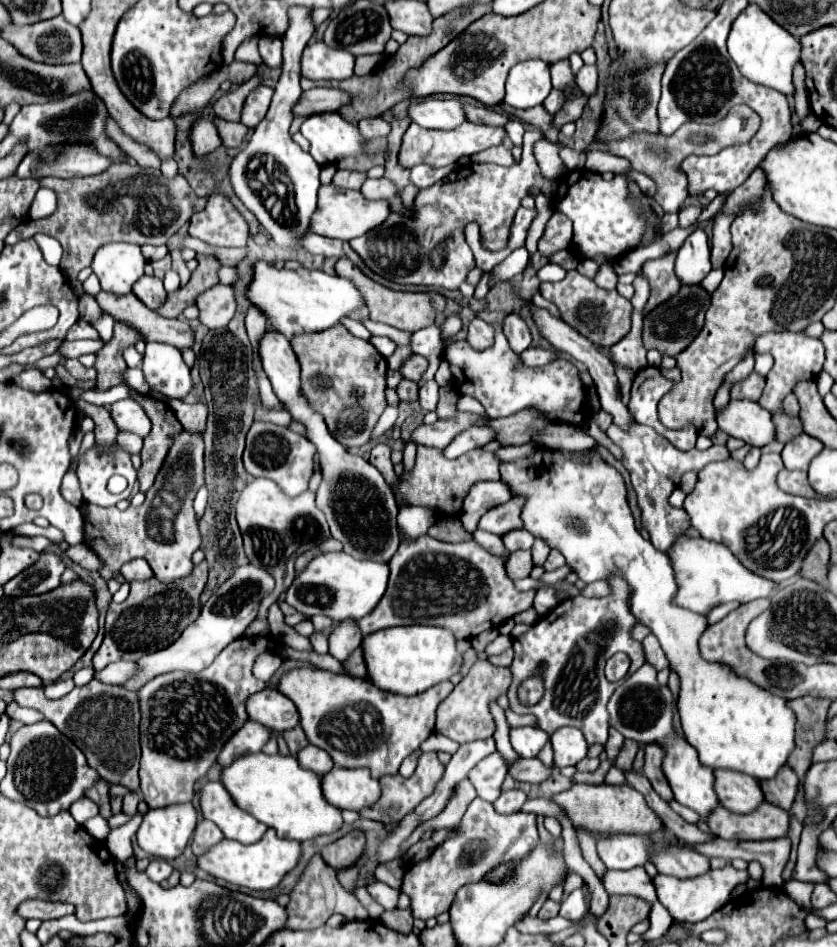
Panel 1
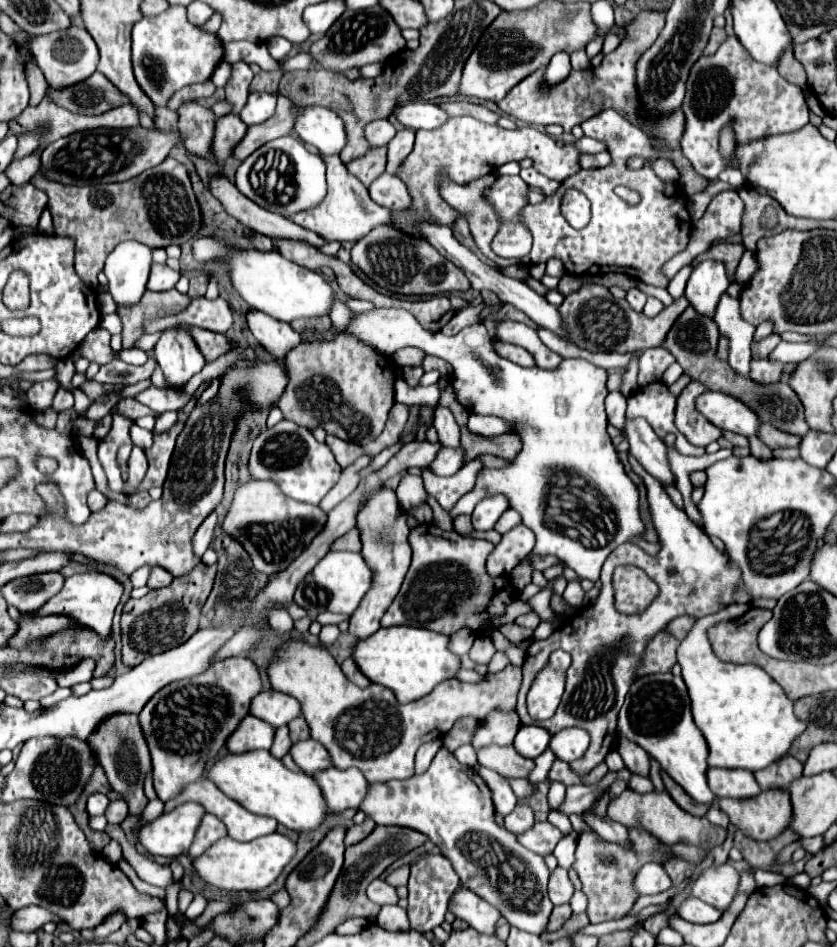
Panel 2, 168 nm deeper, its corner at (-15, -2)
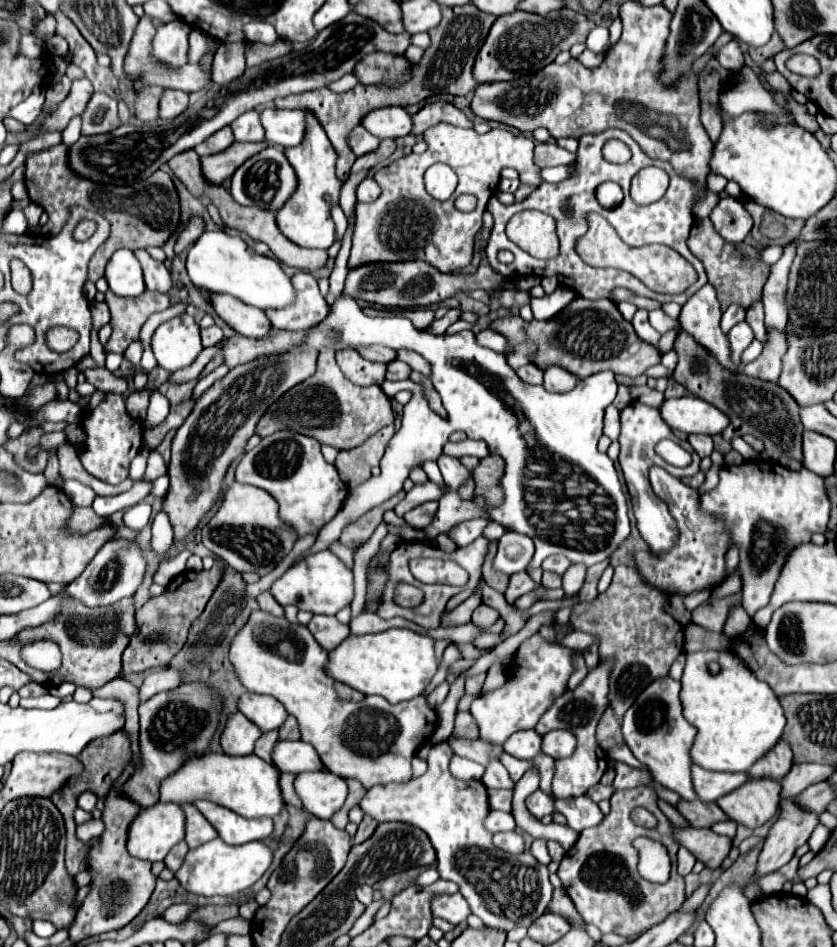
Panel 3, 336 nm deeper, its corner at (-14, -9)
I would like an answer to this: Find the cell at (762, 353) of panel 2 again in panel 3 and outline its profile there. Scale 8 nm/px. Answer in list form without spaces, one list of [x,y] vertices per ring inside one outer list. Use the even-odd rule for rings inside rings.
[[[754,339],[754,341],[750,343],[750,347],[746,347],[746,351],[742,353],[742,365],[754,361],[754,359],[762,353],[762,347],[764,347],[764,345],[762,345],[758,339]]]

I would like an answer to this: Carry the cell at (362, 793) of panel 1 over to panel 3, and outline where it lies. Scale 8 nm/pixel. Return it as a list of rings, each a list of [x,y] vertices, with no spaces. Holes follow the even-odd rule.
[[[304,771],[294,777],[294,791],[306,811],[320,819],[330,819],[344,805],[348,785],[334,773]]]

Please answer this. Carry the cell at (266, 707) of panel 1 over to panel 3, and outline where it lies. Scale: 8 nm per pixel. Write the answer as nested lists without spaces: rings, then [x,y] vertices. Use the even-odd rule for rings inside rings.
[[[244,693],[238,699],[238,711],[244,713],[252,723],[256,723],[262,731],[278,729],[288,717],[284,705],[270,695]]]

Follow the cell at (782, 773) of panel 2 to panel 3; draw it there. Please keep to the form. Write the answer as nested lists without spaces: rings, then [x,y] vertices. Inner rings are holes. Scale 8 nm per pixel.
[[[782,737],[776,747],[772,747],[762,759],[758,759],[758,763],[754,763],[754,767],[748,771],[750,779],[760,779],[760,777],[768,777],[774,781],[780,781],[792,767],[792,749],[790,743],[786,743],[786,739]]]

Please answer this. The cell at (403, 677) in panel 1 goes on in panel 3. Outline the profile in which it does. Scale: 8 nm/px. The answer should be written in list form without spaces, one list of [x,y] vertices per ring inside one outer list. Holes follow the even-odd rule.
[[[410,629],[350,635],[334,651],[330,651],[326,661],[326,675],[334,681],[344,681],[348,687],[354,687],[364,695],[380,695],[390,703],[400,703],[422,695],[434,673],[434,639],[418,635]]]

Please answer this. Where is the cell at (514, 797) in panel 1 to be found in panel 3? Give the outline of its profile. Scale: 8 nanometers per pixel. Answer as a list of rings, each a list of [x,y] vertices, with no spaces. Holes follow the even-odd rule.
[[[510,831],[510,833],[496,833],[492,837],[494,847],[506,851],[506,853],[522,853],[524,851],[524,839],[518,835],[518,831]]]

